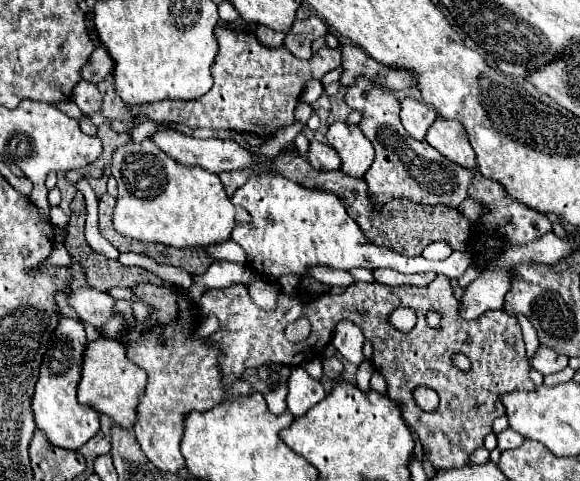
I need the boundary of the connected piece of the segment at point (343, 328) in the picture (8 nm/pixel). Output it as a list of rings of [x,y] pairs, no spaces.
[[[340,320],[336,324],[336,330],[334,330],[334,338],[332,338],[332,344],[334,348],[352,364],[360,364],[364,360],[362,356],[362,344],[364,344],[364,336],[362,336],[362,330],[350,322],[350,320]]]

